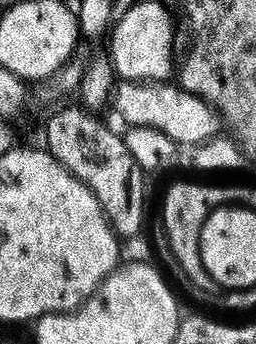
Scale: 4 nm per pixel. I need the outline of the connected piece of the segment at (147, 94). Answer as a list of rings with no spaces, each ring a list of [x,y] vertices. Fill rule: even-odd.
[[[121,81],[111,94],[111,107],[129,127],[150,127],[167,133],[179,145],[196,145],[214,138],[219,131],[219,116],[198,95],[184,91],[176,82]]]

